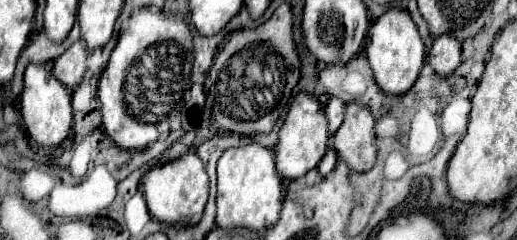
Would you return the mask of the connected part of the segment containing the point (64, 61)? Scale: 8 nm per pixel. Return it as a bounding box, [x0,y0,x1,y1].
[53,41,87,89]

